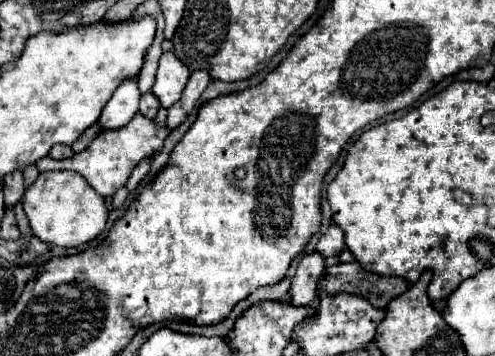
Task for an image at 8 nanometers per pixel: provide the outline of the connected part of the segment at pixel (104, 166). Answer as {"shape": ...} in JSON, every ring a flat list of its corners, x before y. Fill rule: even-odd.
{"shape":[[136,114,120,130,102,130,94,138,94,142,80,154,74,154,72,158,66,158,66,160,52,160,50,156,46,156,46,158,38,160,36,166,40,172,74,170,74,172,82,174,98,194,102,194,104,198,110,198,118,188,126,186,126,180,130,178,130,174,138,166,138,162,142,162,144,158,150,158,162,150,166,136,168,136,166,126,152,122,152,120,144,118,142,114]]}

